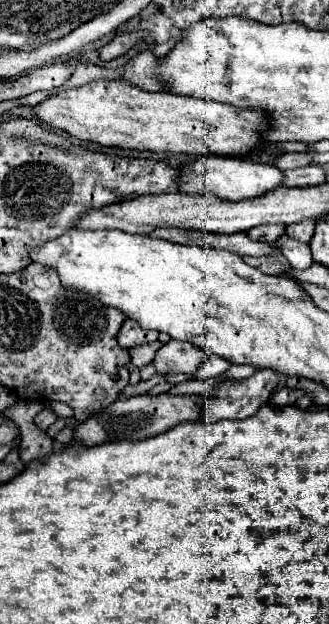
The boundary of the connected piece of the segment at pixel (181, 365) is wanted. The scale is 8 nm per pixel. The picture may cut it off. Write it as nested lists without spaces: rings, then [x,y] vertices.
[[[169,340],[157,350],[153,362],[159,374],[179,374],[179,372],[193,374],[199,370],[205,358],[207,358],[207,352],[199,350],[191,342]]]

